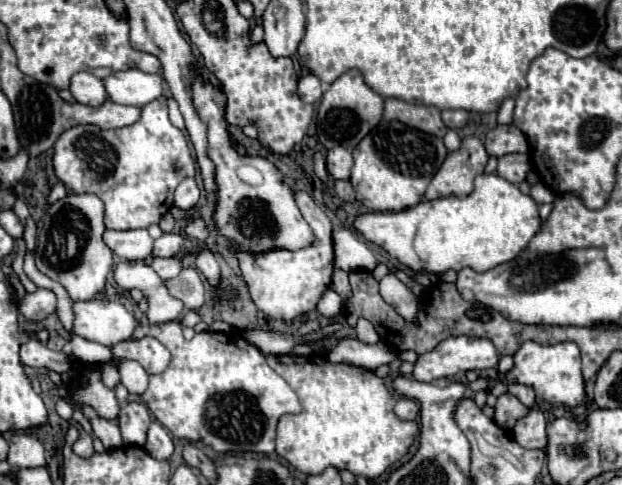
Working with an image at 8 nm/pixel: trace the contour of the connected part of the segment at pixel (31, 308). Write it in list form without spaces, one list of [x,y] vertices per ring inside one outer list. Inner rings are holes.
[[[39,288],[33,294],[27,294],[19,302],[19,312],[27,320],[43,320],[49,314],[53,314],[55,308],[57,308],[57,296],[53,290],[45,290],[45,288]]]

